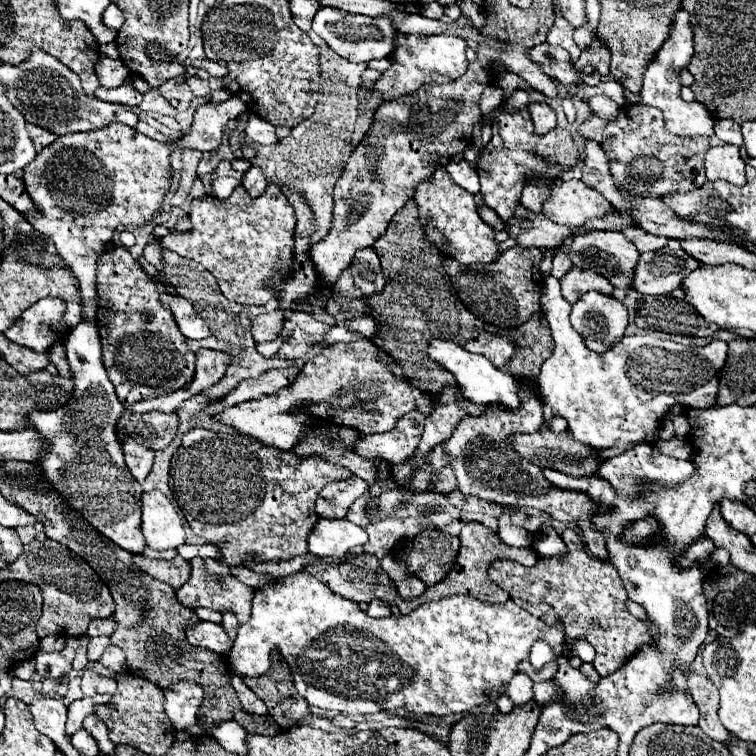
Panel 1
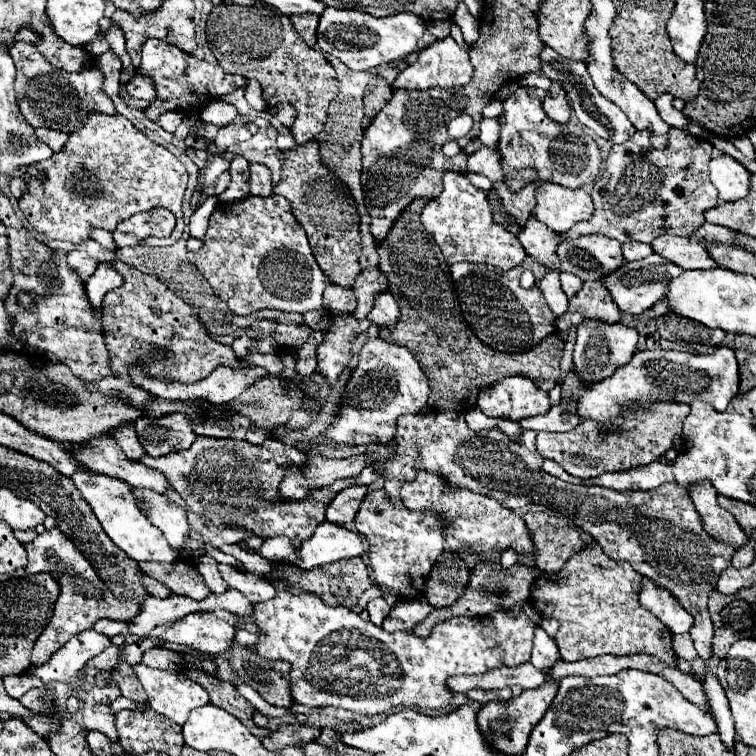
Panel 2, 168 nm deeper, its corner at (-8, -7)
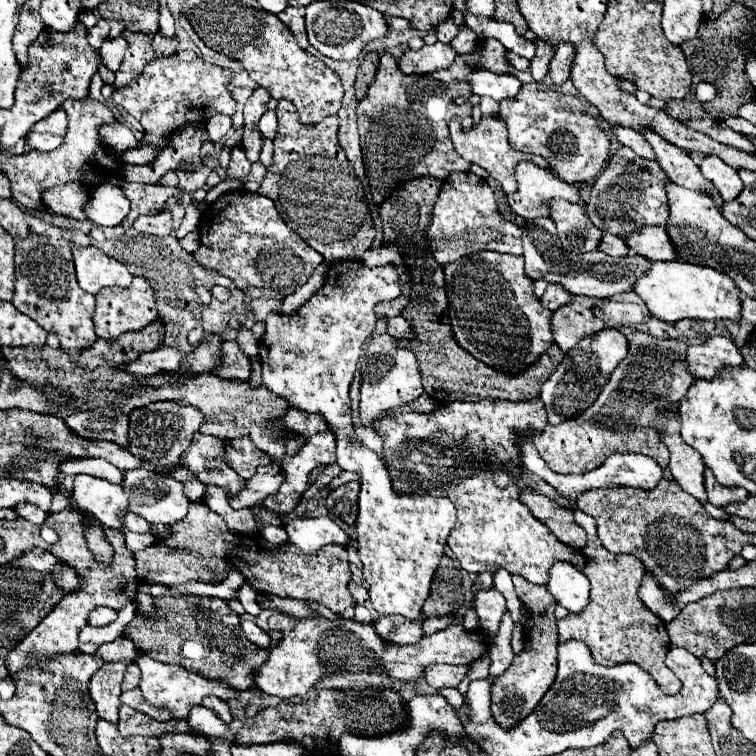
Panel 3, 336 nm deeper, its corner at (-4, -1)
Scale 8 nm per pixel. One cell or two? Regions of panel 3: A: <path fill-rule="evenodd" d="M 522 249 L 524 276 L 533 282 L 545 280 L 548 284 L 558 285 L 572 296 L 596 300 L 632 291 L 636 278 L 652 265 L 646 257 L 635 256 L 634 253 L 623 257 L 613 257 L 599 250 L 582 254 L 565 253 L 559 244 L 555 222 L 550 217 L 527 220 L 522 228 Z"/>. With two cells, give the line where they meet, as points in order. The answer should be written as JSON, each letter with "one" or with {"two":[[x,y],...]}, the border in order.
{"A":"one"}

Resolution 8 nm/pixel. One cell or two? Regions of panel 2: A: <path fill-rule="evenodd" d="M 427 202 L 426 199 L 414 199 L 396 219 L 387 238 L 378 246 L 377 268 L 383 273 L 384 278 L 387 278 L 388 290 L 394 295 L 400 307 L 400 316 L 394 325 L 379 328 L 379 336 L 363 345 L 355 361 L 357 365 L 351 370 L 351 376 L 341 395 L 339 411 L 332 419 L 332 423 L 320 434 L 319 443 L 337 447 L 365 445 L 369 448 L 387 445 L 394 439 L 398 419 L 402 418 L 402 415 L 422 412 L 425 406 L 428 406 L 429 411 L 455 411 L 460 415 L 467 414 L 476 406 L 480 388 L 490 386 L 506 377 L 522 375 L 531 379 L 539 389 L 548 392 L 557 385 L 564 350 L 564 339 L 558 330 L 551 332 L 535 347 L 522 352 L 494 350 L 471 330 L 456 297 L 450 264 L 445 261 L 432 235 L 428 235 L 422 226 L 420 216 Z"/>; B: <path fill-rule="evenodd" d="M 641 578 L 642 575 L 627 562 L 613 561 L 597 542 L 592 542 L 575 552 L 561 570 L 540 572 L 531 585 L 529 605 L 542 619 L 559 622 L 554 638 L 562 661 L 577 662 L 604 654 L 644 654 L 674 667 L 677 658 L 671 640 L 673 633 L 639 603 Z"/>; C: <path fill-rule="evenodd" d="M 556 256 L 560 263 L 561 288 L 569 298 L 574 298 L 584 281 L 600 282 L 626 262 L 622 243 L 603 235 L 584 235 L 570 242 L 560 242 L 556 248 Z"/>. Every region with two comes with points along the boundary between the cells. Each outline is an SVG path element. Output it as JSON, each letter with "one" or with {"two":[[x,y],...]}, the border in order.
{"A":{"two":[[378,337],[404,346],[418,362],[428,382],[428,405]]},"B":"one","C":{"two":[[560,272],[572,272],[583,281]]}}

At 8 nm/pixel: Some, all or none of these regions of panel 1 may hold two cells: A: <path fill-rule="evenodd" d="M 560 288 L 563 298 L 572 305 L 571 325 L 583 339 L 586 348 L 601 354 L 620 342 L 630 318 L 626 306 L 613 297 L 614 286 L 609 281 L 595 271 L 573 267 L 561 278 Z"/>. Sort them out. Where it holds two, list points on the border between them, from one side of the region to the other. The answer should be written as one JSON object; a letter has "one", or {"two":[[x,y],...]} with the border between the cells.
{"A":{"two":[[611,295],[605,295],[594,290],[587,291],[571,304]]}}

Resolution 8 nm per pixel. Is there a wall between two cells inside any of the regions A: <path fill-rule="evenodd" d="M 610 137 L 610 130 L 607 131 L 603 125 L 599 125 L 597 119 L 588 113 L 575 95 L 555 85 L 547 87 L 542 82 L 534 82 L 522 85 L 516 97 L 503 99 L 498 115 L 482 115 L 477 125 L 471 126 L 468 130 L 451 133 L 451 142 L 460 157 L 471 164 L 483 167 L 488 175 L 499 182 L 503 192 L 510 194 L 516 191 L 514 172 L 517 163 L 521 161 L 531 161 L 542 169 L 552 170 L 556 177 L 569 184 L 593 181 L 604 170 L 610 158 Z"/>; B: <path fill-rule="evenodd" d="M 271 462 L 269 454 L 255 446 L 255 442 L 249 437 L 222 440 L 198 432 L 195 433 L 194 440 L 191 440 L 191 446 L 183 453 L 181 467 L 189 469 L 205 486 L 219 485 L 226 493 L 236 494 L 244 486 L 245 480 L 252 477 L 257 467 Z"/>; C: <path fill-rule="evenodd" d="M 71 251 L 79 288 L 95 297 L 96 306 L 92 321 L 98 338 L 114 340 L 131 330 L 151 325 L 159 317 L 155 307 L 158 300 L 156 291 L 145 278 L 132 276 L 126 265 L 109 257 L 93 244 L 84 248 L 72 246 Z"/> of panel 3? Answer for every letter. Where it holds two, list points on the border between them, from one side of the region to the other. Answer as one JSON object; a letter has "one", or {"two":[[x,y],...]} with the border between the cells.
{"A":{"two":[[499,114],[507,130],[508,142],[516,150],[541,155],[552,169]]},"B":{"two":[[224,440],[223,460],[244,481]]},"C":{"two":[[134,277],[126,287],[110,285],[101,288],[93,295]]}}

